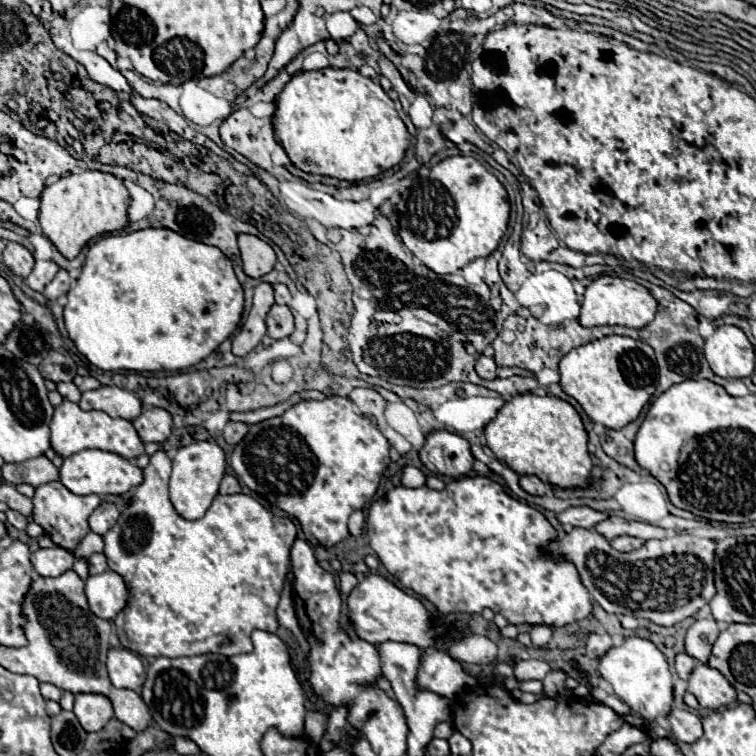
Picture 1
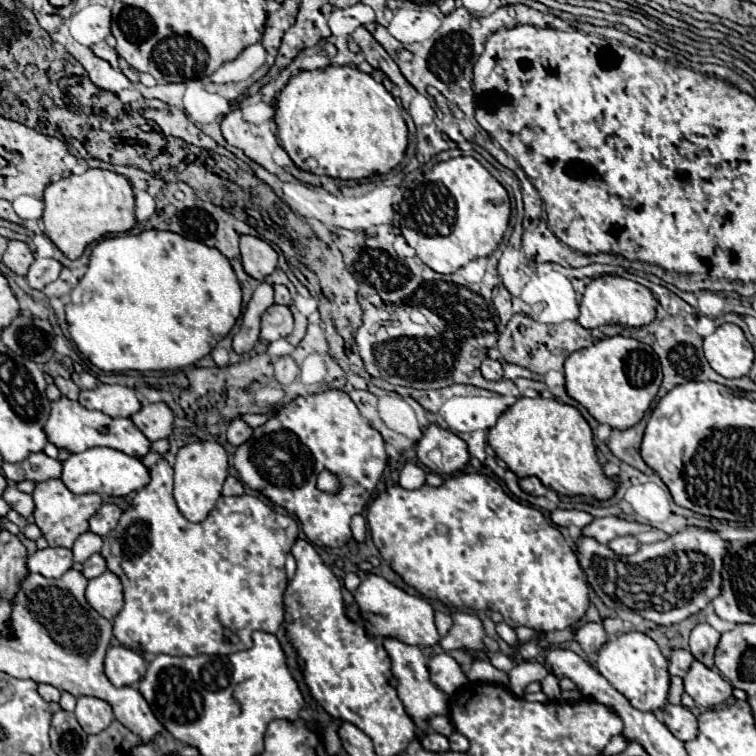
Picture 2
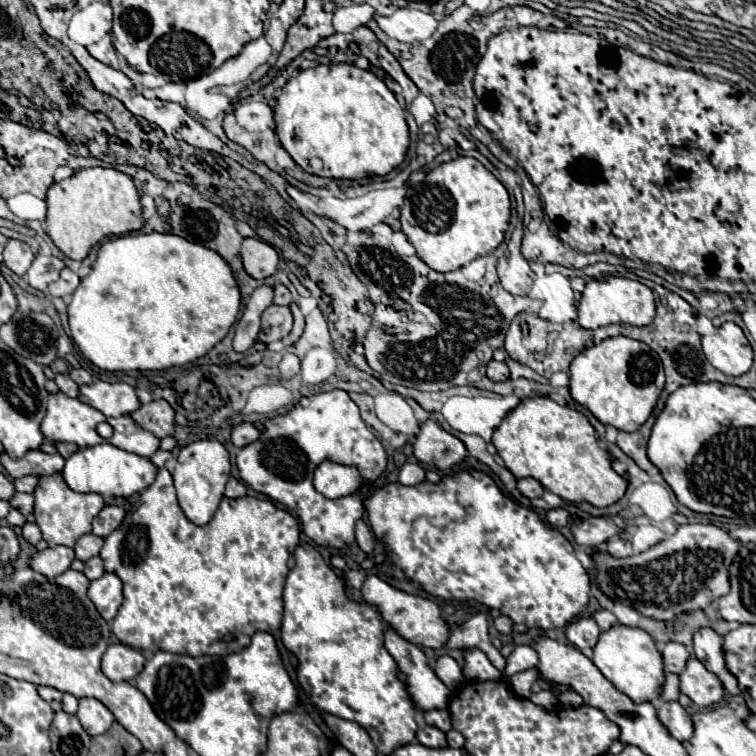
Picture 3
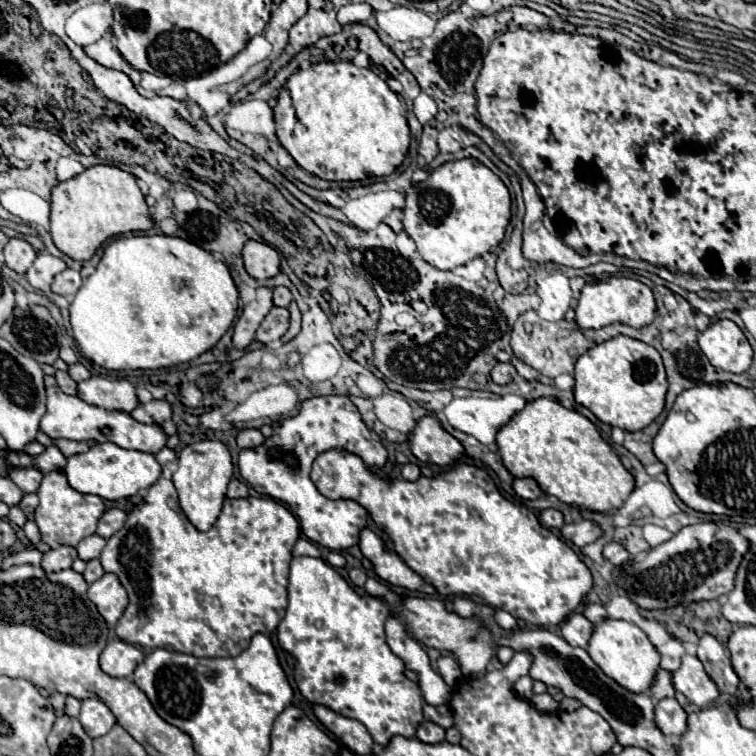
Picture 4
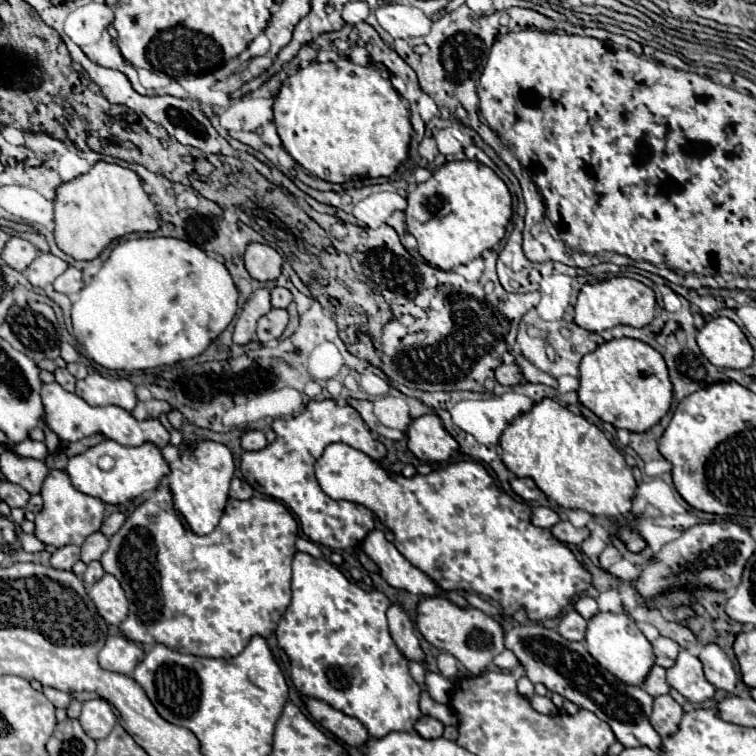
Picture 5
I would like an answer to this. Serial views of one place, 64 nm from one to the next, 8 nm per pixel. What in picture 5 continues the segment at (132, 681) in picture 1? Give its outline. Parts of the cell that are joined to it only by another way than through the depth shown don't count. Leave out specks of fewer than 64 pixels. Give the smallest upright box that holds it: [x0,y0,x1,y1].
[98,634,144,676]

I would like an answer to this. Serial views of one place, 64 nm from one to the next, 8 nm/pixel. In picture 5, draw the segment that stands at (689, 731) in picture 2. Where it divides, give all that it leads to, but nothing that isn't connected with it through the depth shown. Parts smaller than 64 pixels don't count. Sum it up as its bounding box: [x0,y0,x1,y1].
[650,694,684,736]

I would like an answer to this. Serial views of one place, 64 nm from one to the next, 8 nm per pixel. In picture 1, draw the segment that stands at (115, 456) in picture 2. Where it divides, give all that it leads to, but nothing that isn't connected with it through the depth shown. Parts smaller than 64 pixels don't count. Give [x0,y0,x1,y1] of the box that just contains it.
[60,450,144,494]

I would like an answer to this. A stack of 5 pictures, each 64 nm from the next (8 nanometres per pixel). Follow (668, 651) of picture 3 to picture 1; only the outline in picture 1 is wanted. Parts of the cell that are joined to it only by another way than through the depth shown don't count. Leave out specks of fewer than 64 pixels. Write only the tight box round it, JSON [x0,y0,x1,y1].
[676,652,694,680]

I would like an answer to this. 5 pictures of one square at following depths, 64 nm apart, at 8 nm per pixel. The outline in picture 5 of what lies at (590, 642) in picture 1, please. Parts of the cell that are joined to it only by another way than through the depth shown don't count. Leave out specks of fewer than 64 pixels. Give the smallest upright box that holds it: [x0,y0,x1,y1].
[558,610,586,642]

